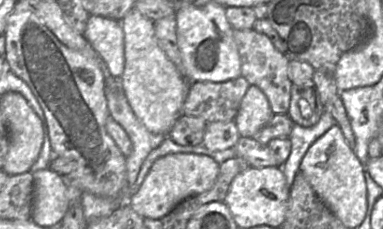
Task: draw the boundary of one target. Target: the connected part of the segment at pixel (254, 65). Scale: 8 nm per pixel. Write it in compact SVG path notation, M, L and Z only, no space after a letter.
M252 29L233 30L233 37L237 45L240 58L241 76L249 85L258 87L266 96L273 114L287 114L292 82L288 75L288 58L280 53L270 39Z

